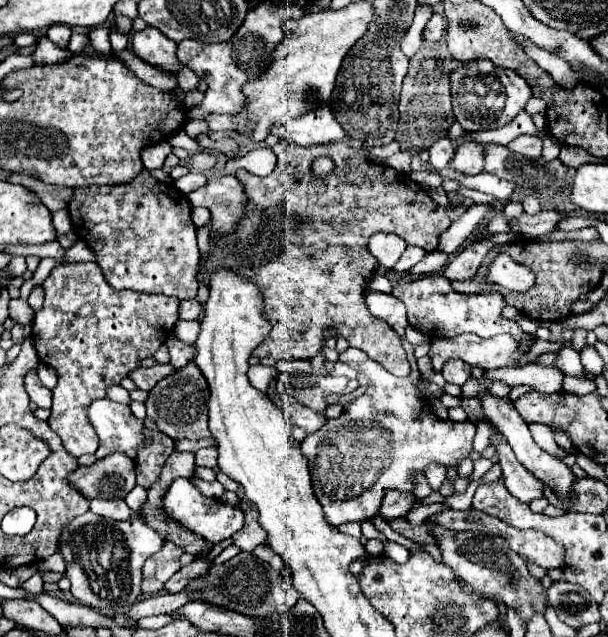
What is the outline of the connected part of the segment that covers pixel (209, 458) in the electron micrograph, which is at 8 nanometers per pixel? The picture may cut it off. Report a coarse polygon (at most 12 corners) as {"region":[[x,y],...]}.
{"region":[[216,448],[196,452],[196,464],[214,468]]}

